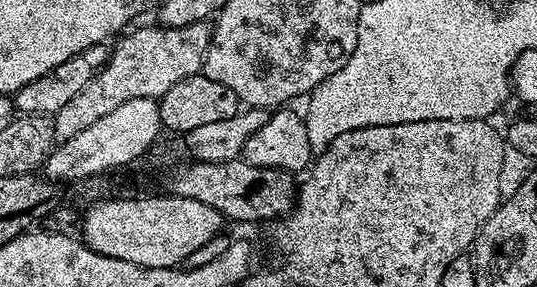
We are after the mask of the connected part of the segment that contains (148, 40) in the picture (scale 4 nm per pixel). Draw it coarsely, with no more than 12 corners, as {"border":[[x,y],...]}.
{"border":[[211,24],[123,34],[52,116],[55,144],[199,74]]}

